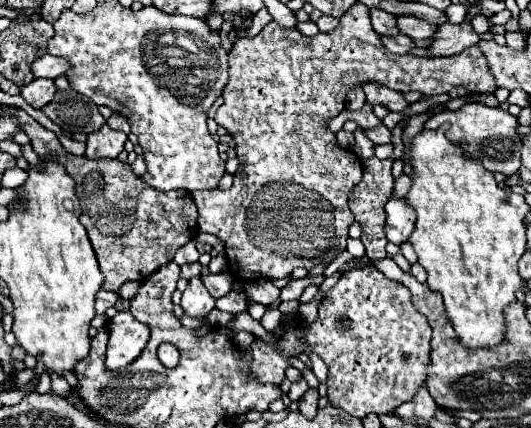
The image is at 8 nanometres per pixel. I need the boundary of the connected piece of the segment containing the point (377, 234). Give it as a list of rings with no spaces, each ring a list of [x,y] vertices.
[[[402,121],[392,129],[392,143],[394,143],[394,153],[388,157],[388,159],[366,159],[364,161],[364,177],[362,181],[352,189],[350,193],[350,209],[354,213],[354,219],[356,223],[360,223],[362,227],[362,243],[366,247],[366,255],[370,261],[378,261],[378,259],[384,259],[388,253],[386,253],[386,239],[384,239],[384,221],[386,221],[386,211],[384,211],[384,205],[386,201],[390,199],[392,195],[392,185],[394,185],[394,177],[392,177],[392,163],[396,159],[404,159],[404,141],[402,141],[402,133],[404,133],[404,125]]]

